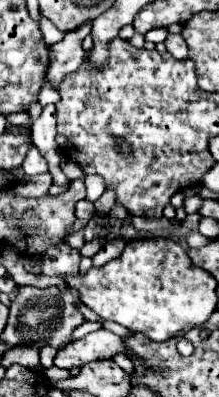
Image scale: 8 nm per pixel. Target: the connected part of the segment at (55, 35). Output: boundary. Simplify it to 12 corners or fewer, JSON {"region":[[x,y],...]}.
{"region":[[47,17],[39,19],[43,39],[49,47],[63,39]]}

